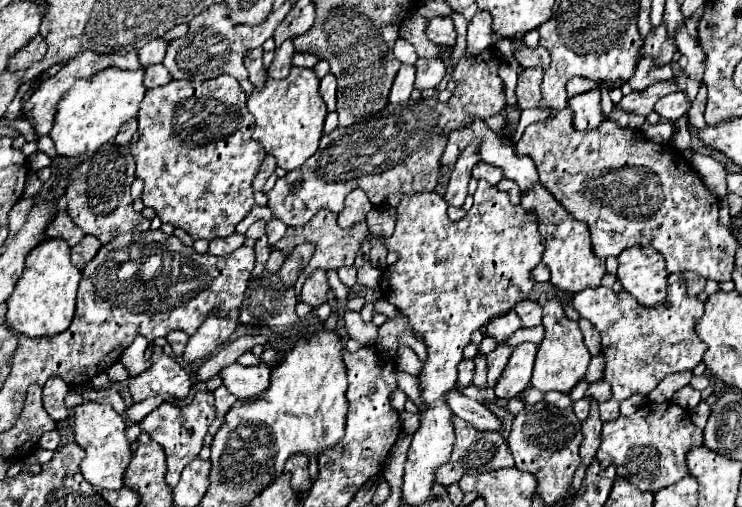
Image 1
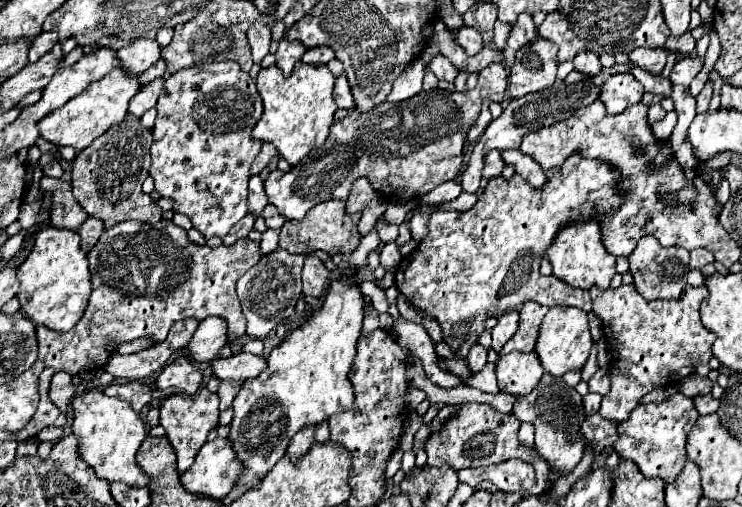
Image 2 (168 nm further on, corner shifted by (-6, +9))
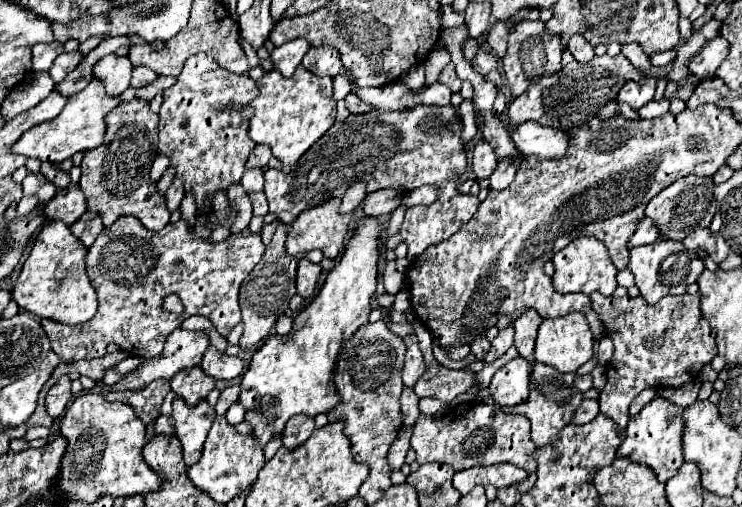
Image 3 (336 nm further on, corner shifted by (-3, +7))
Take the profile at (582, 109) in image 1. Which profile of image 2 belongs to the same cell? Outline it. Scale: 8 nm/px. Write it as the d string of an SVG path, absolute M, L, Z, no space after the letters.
M621 73L621 75L613 75L603 85L599 99L605 103L611 115L617 115L623 113L629 105L639 103L643 93L645 93L643 85L631 73Z

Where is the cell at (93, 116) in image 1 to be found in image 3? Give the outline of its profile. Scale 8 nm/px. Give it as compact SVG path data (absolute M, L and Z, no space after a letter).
M92 79L88 83L88 87L76 95L72 95L66 103L66 107L62 109L62 113L58 117L54 117L48 123L40 123L32 129L28 129L12 147L14 153L26 155L26 157L38 157L40 161L64 161L70 159L74 153L78 151L90 151L96 149L106 133L106 123L104 117L116 107L120 105L122 99L120 97L108 97L104 83L100 79Z

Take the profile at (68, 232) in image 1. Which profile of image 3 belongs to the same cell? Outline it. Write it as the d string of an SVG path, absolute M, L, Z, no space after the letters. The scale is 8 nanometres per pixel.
M78 185L56 189L54 199L46 205L44 215L52 221L64 221L68 227L86 213L86 197Z

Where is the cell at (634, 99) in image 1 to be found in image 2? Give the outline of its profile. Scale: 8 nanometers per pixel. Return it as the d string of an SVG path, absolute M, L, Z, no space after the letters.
M683 57L679 63L675 63L671 71L671 83L685 85L689 89L693 77L703 69L703 63L705 63L703 57Z

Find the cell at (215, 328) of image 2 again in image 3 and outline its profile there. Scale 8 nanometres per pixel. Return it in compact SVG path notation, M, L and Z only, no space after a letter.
M174 329L172 335L168 335L168 341L164 345L164 351L154 359L142 359L142 365L138 371L126 375L120 383L116 383L112 389L130 389L136 391L150 381L156 379L172 379L178 371L190 369L194 365L200 365L204 351L210 347L208 335L200 331L184 331Z

